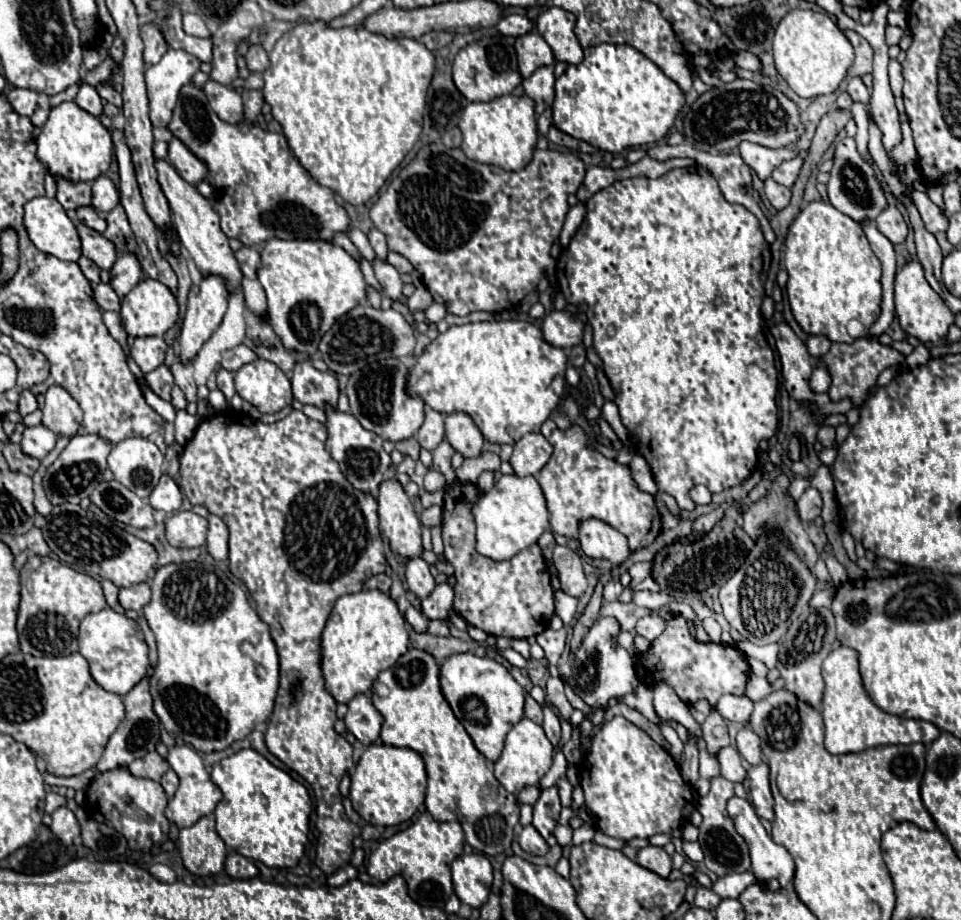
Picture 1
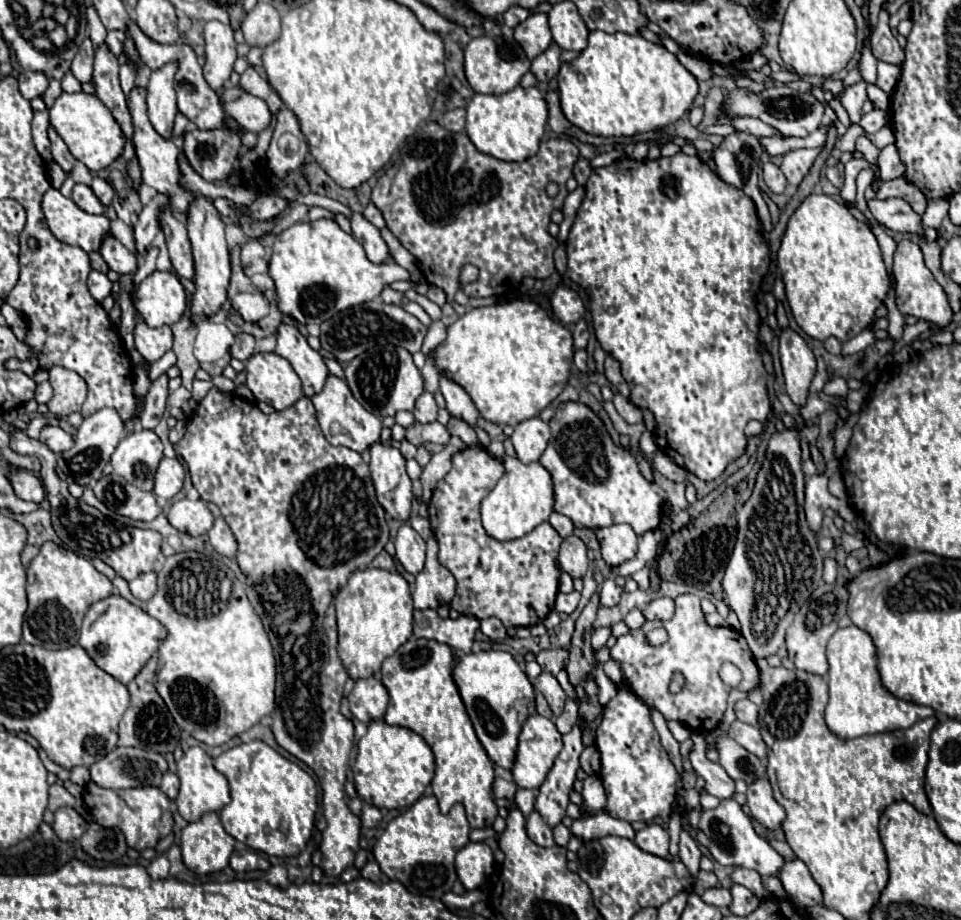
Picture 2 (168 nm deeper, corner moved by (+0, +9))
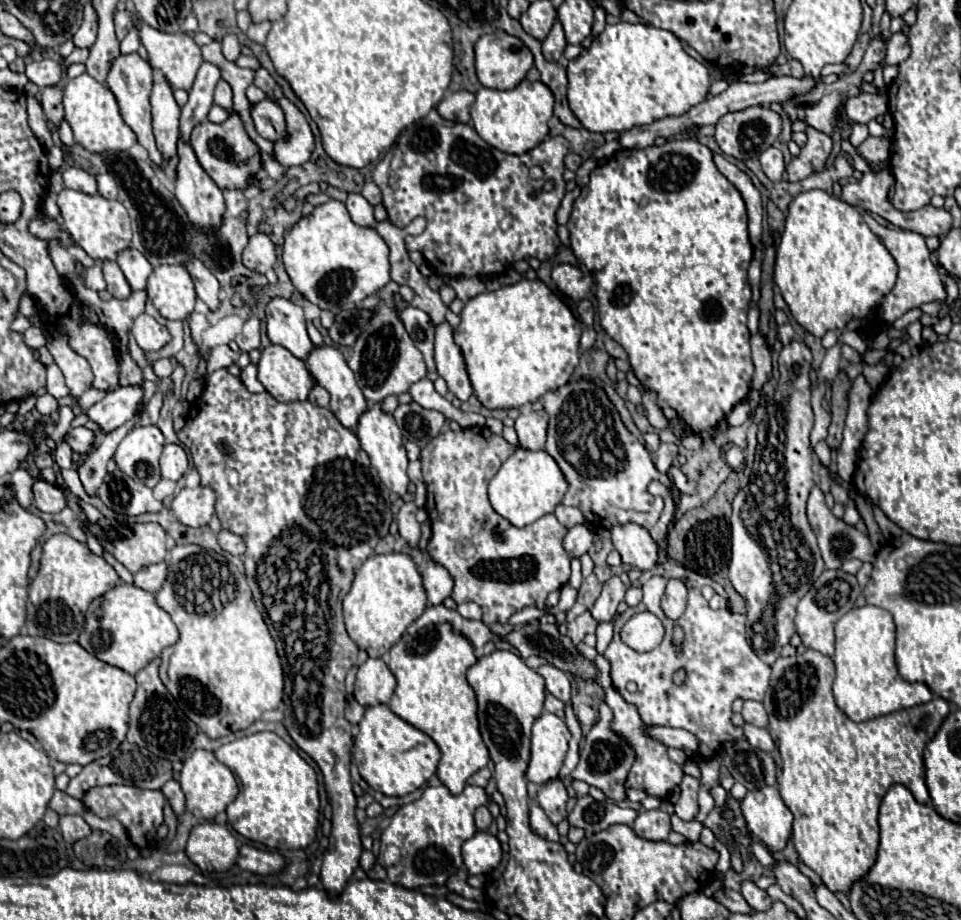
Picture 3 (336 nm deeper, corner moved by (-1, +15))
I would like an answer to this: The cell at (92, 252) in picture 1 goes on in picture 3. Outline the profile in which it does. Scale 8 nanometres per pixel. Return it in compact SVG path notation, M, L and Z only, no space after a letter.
M136 248L120 250L118 252L118 266L124 272L132 290L144 290L146 288L146 280L152 274L152 266L144 258L142 252L138 252Z

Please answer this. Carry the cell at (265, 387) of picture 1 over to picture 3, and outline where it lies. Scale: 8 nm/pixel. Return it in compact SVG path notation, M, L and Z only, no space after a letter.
M270 344L262 350L258 362L258 380L278 402L306 400L314 382L306 364L296 360L284 346Z

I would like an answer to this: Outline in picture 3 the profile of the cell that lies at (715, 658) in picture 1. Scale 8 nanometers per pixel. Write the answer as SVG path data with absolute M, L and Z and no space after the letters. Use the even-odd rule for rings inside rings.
M652 578L642 586L644 598L636 608L628 608L620 614L614 630L614 640L606 648L604 656L612 664L612 680L614 688L632 704L638 706L640 718L648 726L674 726L694 732L700 740L698 754L694 760L706 760L716 756L720 744L724 740L742 738L742 730L732 724L732 700L736 696L744 700L762 700L770 680L770 666L764 664L744 634L746 616L734 614L730 610L712 610L708 602L702 598L700 590L690 588L686 612L674 622L666 618L660 608L660 598L664 594L664 582L652 582ZM638 612L652 612L660 618L662 626L666 626L666 638L648 654L636 654L630 646L626 646L620 638L620 626L624 620ZM680 626L684 630L684 640L678 646L672 642L672 630ZM676 668L684 668L688 678L684 686L674 686L672 672Z

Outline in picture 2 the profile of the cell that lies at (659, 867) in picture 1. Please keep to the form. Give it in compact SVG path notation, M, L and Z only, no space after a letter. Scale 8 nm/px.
M647 824L643 830L635 834L633 840L641 850L667 858L669 856L669 832L661 824Z

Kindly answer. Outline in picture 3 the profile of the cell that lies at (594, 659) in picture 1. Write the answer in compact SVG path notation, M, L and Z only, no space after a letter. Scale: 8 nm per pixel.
M552 778L548 780L536 796L536 802L542 806L546 816L552 820L552 824L558 824L560 820L566 818L566 802L568 802L568 792L566 784L562 778Z

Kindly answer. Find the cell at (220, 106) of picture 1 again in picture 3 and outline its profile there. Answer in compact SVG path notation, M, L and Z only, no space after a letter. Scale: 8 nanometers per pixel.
M260 100L256 104L252 104L252 120L254 126L258 130L258 134L270 142L276 142L280 138L284 138L286 134L286 124L284 124L284 112L282 108L272 102L272 100Z

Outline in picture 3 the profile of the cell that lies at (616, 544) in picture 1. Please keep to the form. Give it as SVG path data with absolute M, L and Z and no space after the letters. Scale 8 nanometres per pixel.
M628 522L612 526L610 534L612 534L612 544L620 552L624 564L636 566L640 570L650 570L656 566L658 546L654 544L654 540L650 540L646 528Z

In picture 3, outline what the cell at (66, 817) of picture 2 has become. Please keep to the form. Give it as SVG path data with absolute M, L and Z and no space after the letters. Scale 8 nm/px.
M74 814L60 816L60 830L62 830L62 836L66 842L76 842L90 834L90 826L84 822L84 818L74 816Z

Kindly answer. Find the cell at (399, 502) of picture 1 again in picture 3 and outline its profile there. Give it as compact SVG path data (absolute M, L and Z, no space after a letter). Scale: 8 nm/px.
M376 404L374 408L370 408L358 422L358 428L356 428L356 436L362 444L362 450L370 456L370 462L372 466L376 468L382 484L396 496L404 496L408 492L408 474L406 474L406 468L408 468L408 458L406 458L406 450L404 450L404 442L402 442L402 434L400 434L400 428L396 428L396 422L392 416L384 414L380 410L380 404Z

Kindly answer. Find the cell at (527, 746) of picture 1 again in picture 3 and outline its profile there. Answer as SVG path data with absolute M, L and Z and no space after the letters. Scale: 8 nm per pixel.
M542 712L542 716L532 726L526 780L544 784L552 780L552 776L558 776L568 752L568 740L570 732L564 720L550 712Z

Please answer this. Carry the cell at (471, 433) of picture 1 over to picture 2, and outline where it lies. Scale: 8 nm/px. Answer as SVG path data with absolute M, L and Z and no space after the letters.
M439 372L439 390L445 396L447 410L451 416L465 418L469 424L475 424L479 412L471 400L471 396L457 382L447 378L443 372Z

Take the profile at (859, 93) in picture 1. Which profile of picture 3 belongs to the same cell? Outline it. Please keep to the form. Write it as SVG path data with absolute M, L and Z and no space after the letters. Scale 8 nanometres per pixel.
M858 94L846 100L846 114L848 120L852 122L866 124L868 120L886 112L888 112L888 102L882 102L882 98L876 94Z

